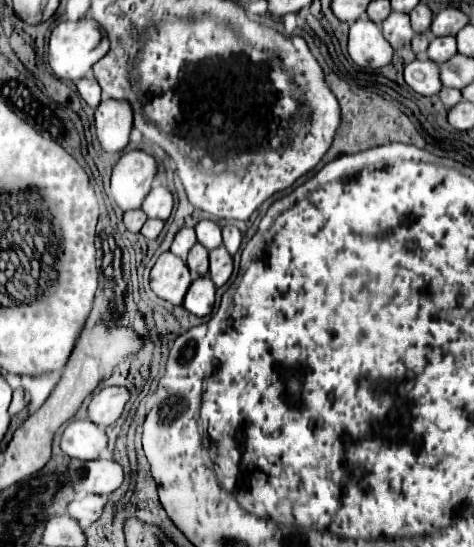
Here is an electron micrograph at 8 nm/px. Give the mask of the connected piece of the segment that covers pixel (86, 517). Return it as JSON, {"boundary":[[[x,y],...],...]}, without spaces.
{"boundary":[[[86,495],[82,499],[74,499],[68,505],[68,515],[72,515],[74,519],[78,519],[82,527],[90,527],[94,521],[100,519],[100,515],[104,513],[106,503],[108,503],[108,497]]]}

